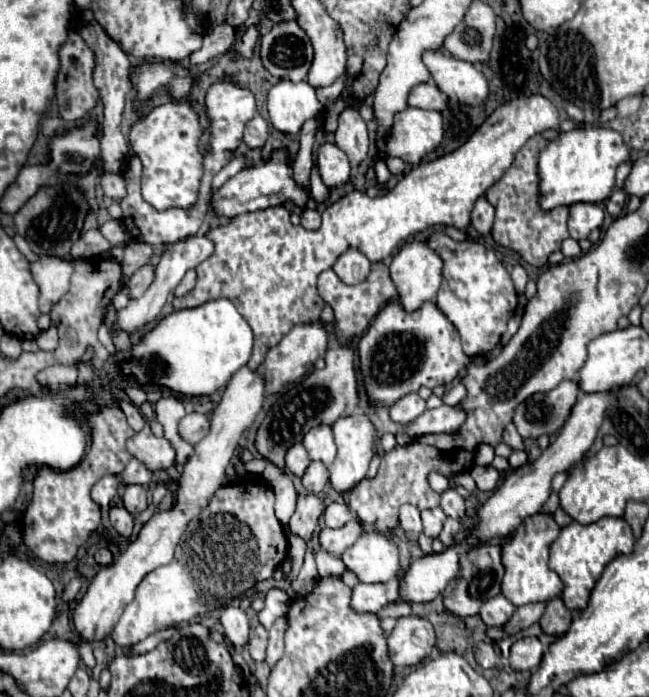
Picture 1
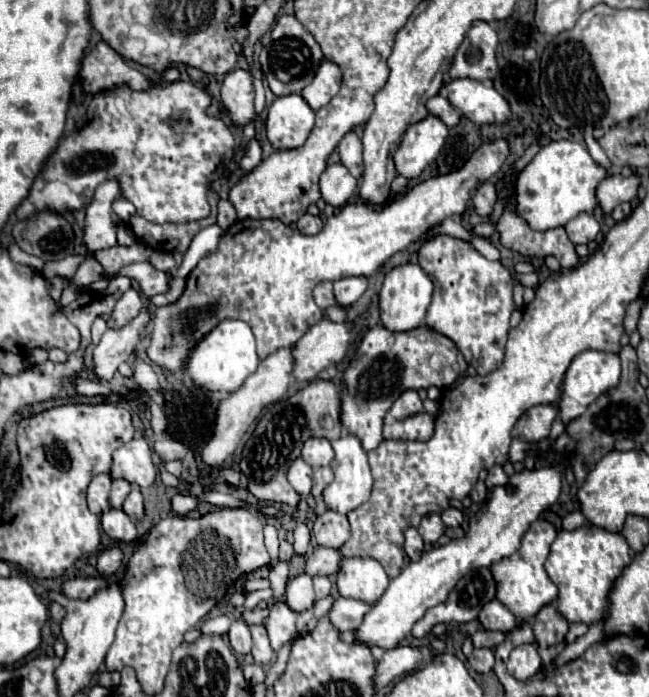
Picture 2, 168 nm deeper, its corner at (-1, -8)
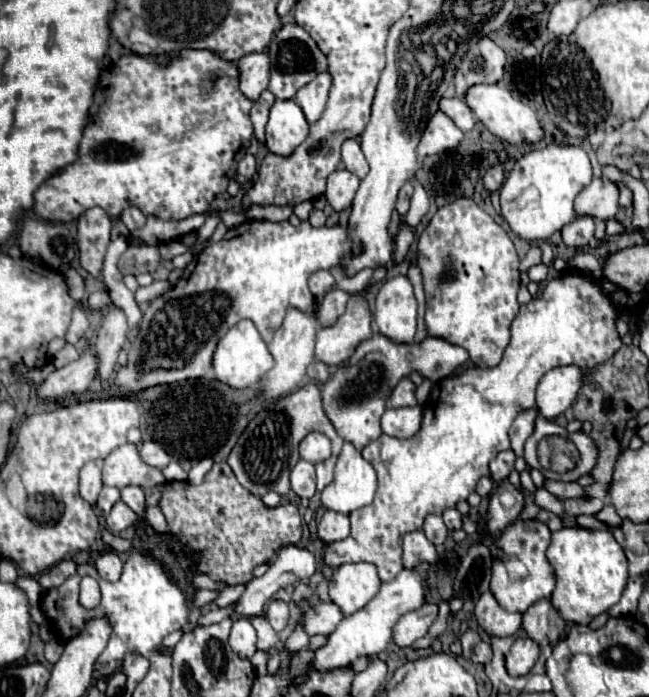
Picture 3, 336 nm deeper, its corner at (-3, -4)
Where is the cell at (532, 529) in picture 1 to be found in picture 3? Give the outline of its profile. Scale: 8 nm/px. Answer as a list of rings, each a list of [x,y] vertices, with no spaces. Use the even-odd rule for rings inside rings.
[[[519,520],[507,526],[503,534],[491,544],[491,554],[493,554],[493,576],[491,576],[491,592],[495,594],[495,600],[499,606],[505,610],[515,610],[515,612],[525,612],[533,602],[541,598],[549,598],[553,588],[555,588],[555,574],[551,564],[545,558],[545,550],[551,542],[551,532],[549,528],[539,522],[539,520]],[[515,556],[523,564],[523,576],[513,578],[513,570],[509,568],[507,560]]]

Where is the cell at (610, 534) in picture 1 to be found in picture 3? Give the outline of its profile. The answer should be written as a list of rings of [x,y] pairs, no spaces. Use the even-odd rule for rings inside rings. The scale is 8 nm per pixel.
[[[579,526],[561,528],[551,538],[547,560],[557,576],[557,588],[553,590],[551,604],[565,622],[587,626],[595,616],[619,602],[627,584],[625,552],[607,530],[587,530]]]

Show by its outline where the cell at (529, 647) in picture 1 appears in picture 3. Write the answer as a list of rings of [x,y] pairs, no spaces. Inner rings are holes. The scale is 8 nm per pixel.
[[[517,638],[507,654],[507,672],[517,678],[529,674],[539,658],[539,646],[531,638]]]

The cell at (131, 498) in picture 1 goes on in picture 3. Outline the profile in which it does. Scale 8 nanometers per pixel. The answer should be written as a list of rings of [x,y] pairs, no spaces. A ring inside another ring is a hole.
[[[125,486],[121,490],[121,500],[141,518],[145,512],[145,496],[139,486]]]

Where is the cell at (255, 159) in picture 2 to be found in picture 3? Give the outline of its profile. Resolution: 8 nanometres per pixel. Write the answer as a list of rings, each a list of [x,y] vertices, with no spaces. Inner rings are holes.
[[[247,154],[239,162],[239,168],[237,168],[237,182],[239,182],[239,186],[243,186],[245,182],[249,182],[255,176],[255,168],[257,168],[257,164],[255,164],[253,154]]]

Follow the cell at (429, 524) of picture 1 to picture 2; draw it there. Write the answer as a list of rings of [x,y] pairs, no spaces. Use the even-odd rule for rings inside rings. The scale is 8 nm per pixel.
[[[427,514],[419,524],[419,534],[423,536],[425,544],[435,544],[445,532],[445,524],[441,522],[439,514]]]

